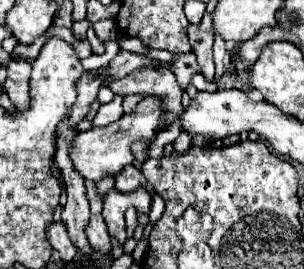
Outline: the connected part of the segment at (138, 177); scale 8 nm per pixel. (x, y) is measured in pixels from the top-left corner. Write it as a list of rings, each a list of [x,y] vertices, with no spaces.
[[[125,165],[117,175],[115,175],[115,189],[121,193],[135,191],[139,187],[145,187],[147,179],[143,179],[141,171],[135,169],[133,165]]]

